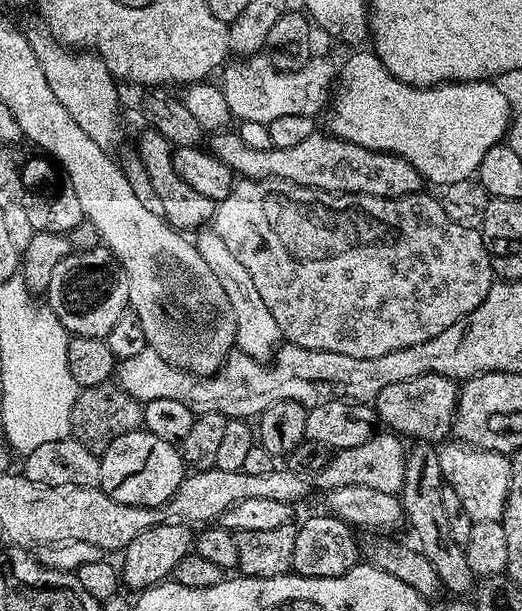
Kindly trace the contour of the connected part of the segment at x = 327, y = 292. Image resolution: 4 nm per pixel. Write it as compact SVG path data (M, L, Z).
M244 178L235 181L232 192L228 192L228 196L224 196L224 200L215 205L212 228L218 233L220 240L224 240L228 252L232 252L232 256L236 256L240 264L244 264L248 276L252 276L252 284L256 284L268 312L272 312L276 324L280 324L280 332L289 345L320 352L340 352L353 358L388 356L388 352L400 352L400 348L424 344L424 340L432 340L432 336L444 332L444 328L449 328L451 324L456 324L456 320L468 316L484 300L484 296L488 296L488 288L496 280L494 263L491 255L486 253L481 233L448 220L448 212L444 212L441 201L435 195L433 198L426 193L381 198L367 194L333 194L279 178Z

